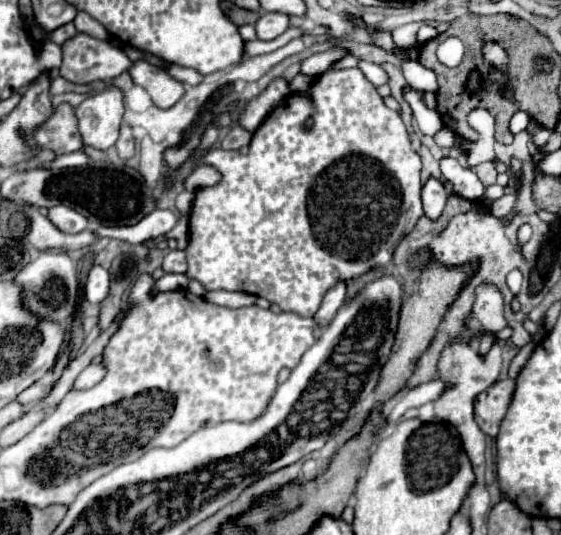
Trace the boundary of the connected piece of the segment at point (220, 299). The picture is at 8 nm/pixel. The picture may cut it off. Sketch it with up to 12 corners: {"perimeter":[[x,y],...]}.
{"perimeter":[[206,291],[204,299],[224,307],[254,305],[250,293]]}

